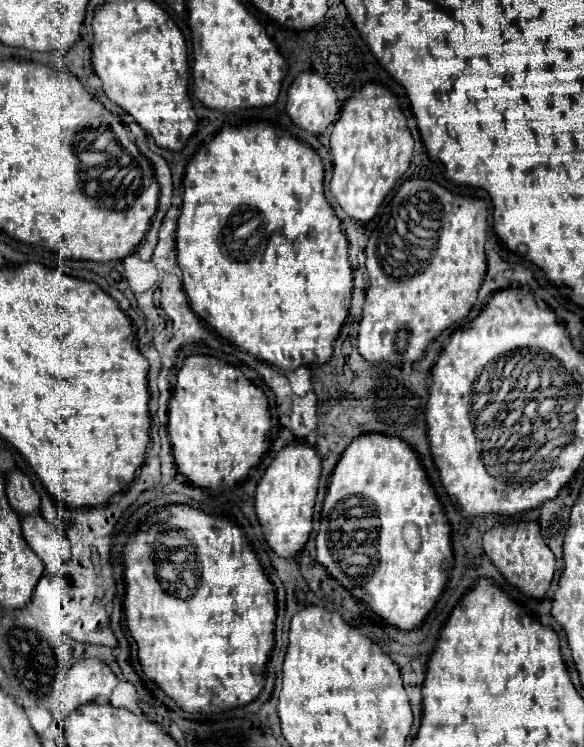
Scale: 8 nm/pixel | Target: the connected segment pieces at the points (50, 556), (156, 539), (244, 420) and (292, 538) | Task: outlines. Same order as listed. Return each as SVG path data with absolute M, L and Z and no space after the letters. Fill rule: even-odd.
M40 514L22 518L22 532L28 546L44 562L46 576L64 574L66 562L70 560L70 540L66 534L48 524Z
M168 504L158 510L154 510L142 524L140 528L126 540L124 550L122 550L122 564L124 564L124 584L126 584L126 594L124 594L124 616L126 616L126 626L132 634L132 638L138 644L138 658L142 664L144 674L154 680L182 710L194 712L216 712L216 710L226 710L226 708L238 708L244 704L250 704L262 690L266 662L274 646L274 620L276 620L276 592L272 582L264 574L264 568L252 550L244 532L240 526L230 522L228 518L222 516L210 516L202 510L196 510L188 504Z
M190 354L176 372L176 386L168 404L168 434L172 440L176 468L188 478L188 482L212 490L234 486L248 476L248 472L260 462L262 454L270 446L268 400L264 392L254 386L236 366L214 356Z
M294 440L276 454L264 476L258 480L254 506L262 524L262 534L268 546L282 558L296 556L312 532L312 512L318 492L320 470L322 468L318 448L304 440Z

